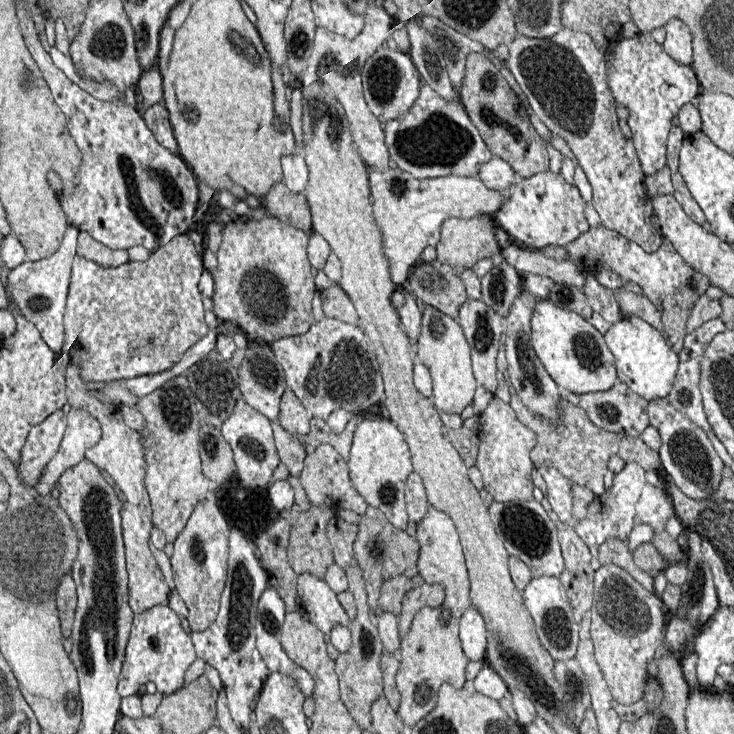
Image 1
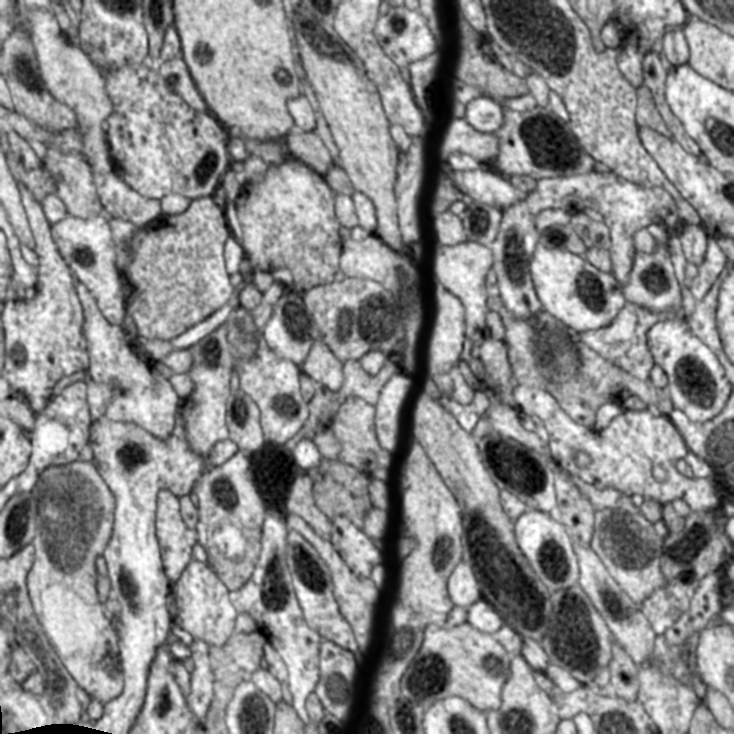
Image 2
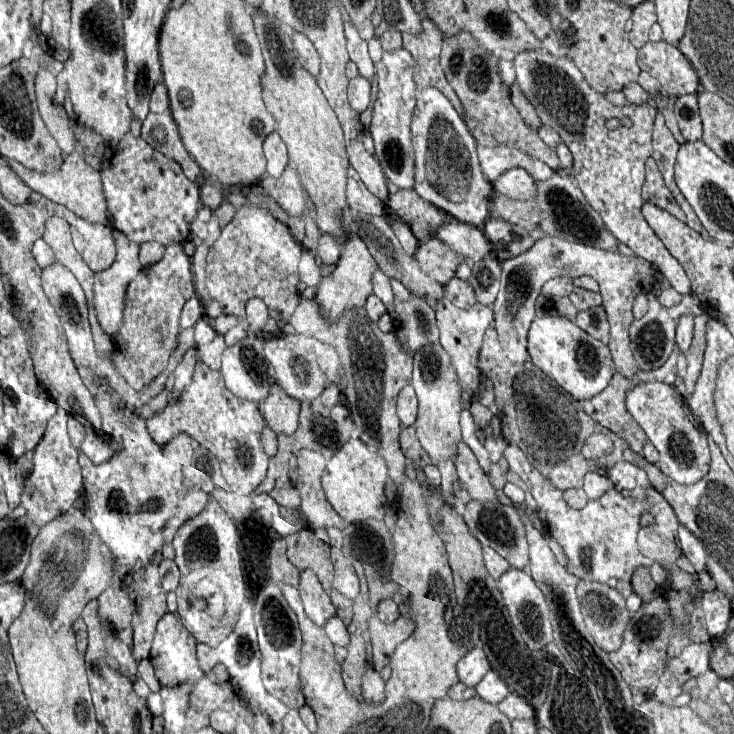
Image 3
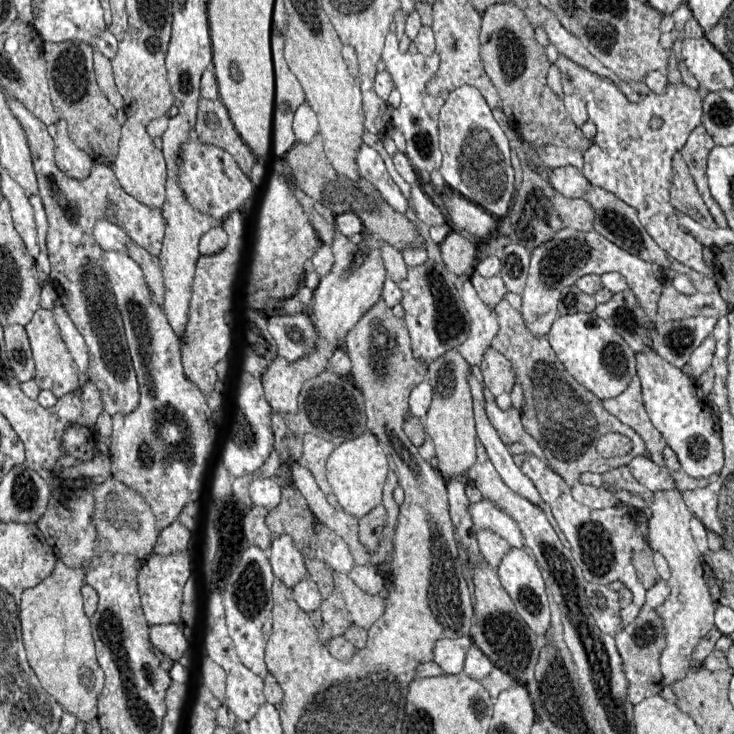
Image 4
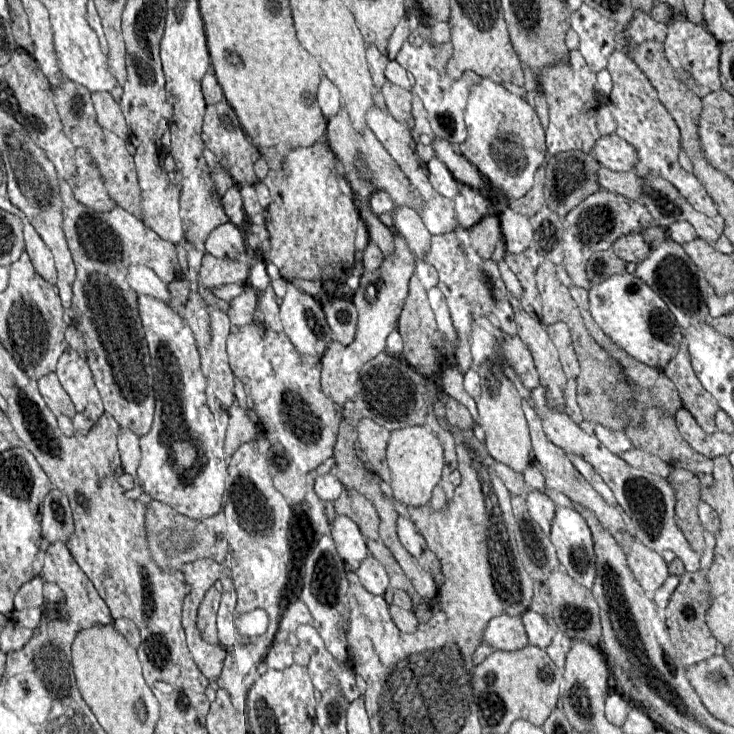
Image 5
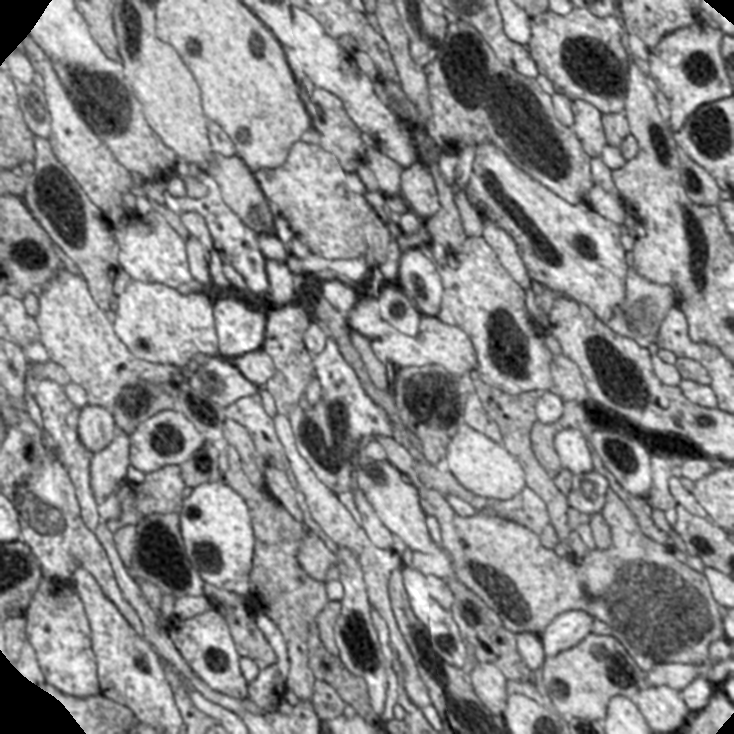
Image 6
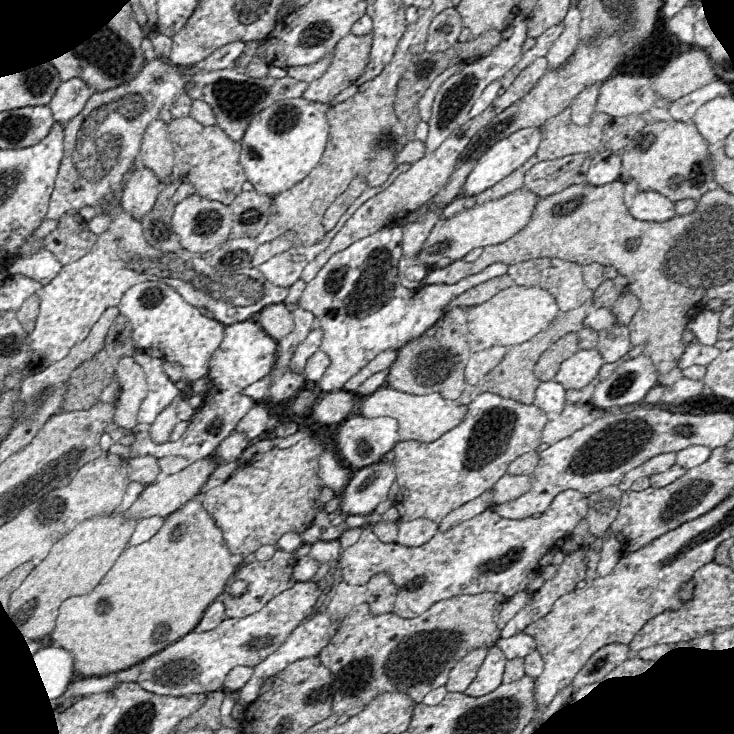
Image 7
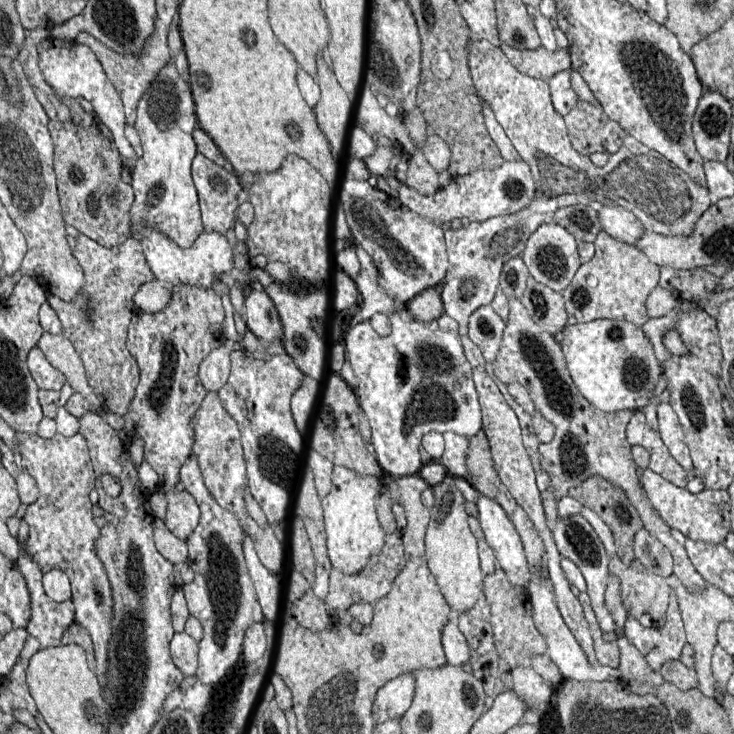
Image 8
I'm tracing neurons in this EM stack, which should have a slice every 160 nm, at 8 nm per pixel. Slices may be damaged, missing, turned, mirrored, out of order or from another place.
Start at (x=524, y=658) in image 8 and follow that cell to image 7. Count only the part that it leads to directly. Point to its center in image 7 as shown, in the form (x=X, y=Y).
(x=561, y=137)

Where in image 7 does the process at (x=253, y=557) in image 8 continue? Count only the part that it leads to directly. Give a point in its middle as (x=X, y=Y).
(x=629, y=384)

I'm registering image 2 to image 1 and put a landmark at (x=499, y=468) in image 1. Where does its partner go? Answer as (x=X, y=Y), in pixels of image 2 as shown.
(x=490, y=407)

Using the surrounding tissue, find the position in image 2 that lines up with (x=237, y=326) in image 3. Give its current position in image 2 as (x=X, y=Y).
(x=282, y=279)

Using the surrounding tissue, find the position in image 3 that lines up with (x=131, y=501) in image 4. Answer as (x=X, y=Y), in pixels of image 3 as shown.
(x=112, y=536)

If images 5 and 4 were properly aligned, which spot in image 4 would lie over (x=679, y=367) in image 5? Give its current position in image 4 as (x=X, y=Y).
(x=638, y=407)

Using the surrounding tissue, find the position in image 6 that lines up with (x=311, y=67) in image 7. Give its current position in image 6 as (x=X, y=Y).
(x=211, y=622)

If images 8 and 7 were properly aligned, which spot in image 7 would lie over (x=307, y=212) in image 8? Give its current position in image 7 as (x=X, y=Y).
(x=246, y=495)

